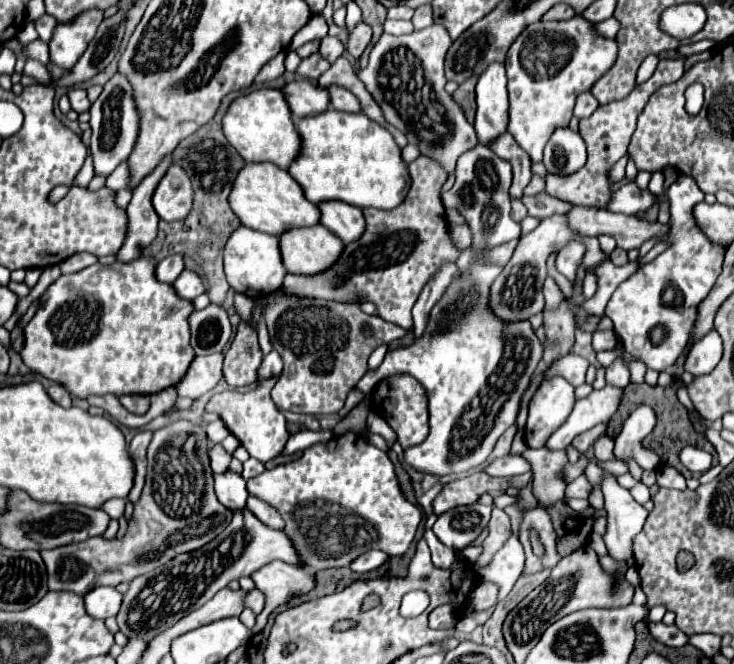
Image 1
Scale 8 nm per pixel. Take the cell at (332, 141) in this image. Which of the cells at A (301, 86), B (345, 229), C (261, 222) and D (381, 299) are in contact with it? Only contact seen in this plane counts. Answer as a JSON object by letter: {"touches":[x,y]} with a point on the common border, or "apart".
{"A":{"touches":[313,114]},"B":{"touches":[341,201]},"C":{"touches":[301,188]},"D":{"touches":[399,202]}}

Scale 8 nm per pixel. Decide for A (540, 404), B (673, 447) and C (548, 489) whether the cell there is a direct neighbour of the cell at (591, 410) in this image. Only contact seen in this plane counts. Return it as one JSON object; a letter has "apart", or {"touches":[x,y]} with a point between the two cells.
{"A":{"touches":[561,424]},"B":{"touches":[619,406]},"C":{"touches":[554,449]}}

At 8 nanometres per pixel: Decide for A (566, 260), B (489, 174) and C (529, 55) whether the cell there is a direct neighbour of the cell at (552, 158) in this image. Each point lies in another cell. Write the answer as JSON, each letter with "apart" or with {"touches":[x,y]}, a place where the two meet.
{"A":"apart","B":"apart","C":{"touches":[548,139]}}

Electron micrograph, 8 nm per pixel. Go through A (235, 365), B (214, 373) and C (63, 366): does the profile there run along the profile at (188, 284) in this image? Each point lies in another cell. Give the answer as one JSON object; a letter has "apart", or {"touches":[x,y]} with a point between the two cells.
{"A":"apart","B":"apart","C":{"touches":[178,295]}}

